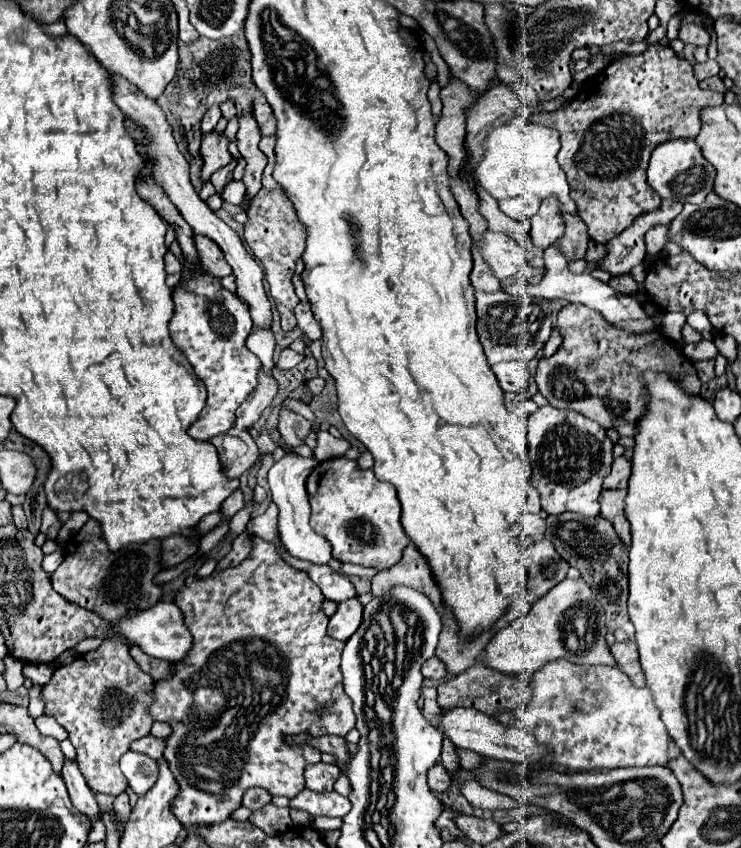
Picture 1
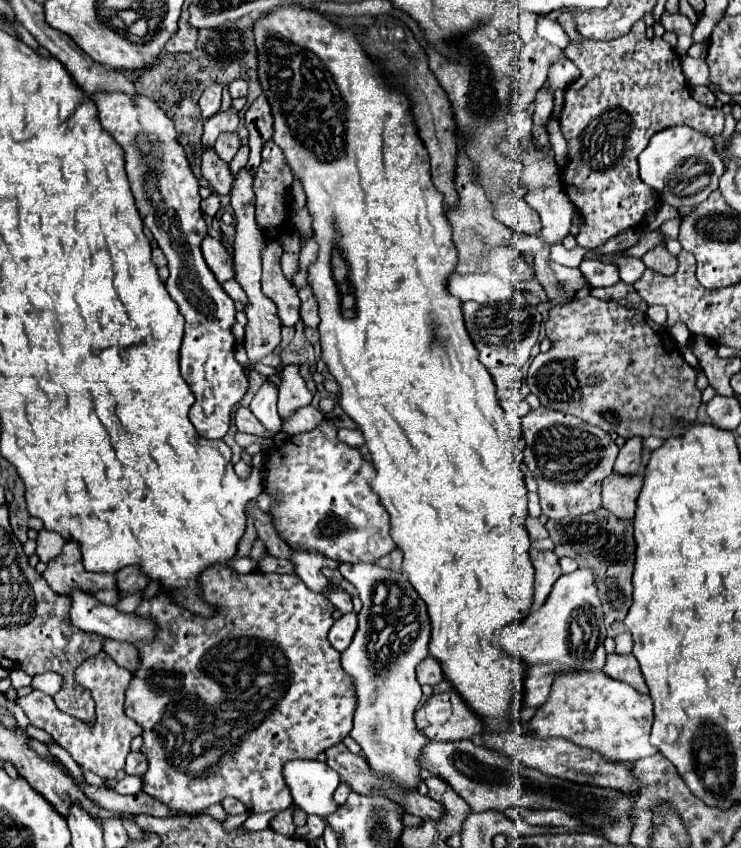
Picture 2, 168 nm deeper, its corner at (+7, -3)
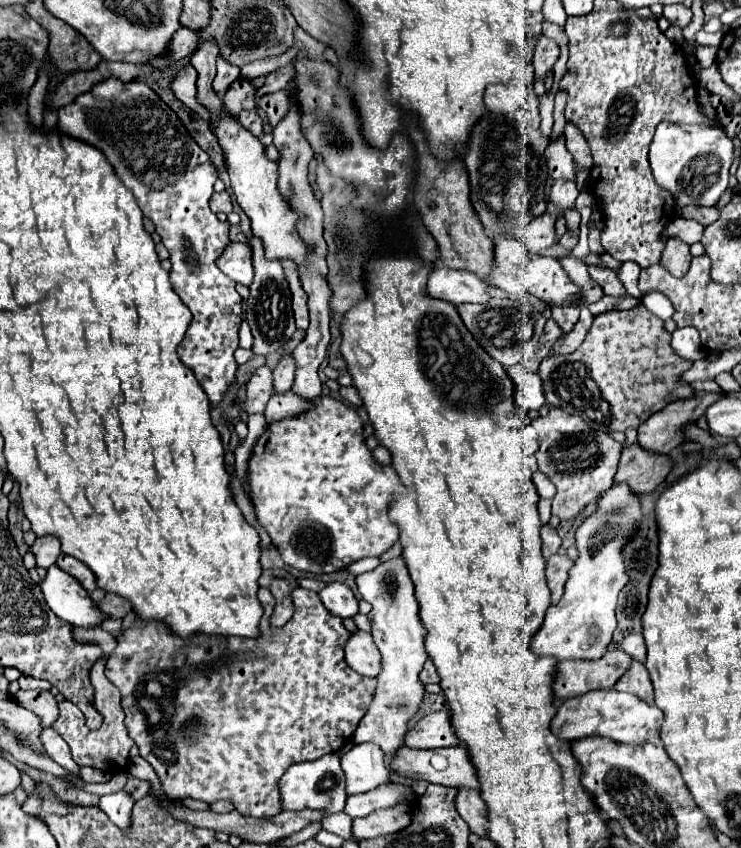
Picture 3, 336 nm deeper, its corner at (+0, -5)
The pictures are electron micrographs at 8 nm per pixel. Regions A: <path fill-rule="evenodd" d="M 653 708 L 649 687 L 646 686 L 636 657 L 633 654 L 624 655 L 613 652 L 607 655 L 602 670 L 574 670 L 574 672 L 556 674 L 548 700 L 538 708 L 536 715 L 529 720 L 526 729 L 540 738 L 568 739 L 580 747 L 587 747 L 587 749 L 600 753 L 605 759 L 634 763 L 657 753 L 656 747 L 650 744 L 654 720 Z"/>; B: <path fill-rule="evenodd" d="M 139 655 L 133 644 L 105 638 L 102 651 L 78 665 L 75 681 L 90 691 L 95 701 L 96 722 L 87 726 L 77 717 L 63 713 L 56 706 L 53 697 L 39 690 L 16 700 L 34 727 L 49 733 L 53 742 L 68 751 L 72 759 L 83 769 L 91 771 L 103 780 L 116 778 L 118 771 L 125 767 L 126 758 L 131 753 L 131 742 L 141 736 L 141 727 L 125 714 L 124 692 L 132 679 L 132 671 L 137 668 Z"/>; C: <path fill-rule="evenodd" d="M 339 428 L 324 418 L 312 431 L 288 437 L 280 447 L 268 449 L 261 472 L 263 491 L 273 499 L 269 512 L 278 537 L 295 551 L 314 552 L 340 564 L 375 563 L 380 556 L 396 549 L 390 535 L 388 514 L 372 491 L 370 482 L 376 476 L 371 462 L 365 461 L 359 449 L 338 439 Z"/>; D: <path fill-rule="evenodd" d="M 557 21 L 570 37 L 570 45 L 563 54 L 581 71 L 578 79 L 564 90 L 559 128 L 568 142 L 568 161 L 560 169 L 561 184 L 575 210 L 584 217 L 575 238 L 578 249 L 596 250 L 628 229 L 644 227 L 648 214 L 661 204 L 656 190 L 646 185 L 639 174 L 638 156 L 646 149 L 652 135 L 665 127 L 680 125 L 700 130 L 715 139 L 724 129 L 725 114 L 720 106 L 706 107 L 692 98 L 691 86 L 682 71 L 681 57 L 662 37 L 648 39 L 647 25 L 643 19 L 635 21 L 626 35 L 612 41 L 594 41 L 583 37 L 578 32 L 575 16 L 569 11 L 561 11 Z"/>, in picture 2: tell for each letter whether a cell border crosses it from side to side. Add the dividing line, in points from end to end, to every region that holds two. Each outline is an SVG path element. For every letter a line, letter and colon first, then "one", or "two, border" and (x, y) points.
A: two, border (600, 670), (609, 677), (627, 682), (639, 692), (648, 694)
B: two, border (102, 651), (116, 663), (130, 672)
C: one
D: one

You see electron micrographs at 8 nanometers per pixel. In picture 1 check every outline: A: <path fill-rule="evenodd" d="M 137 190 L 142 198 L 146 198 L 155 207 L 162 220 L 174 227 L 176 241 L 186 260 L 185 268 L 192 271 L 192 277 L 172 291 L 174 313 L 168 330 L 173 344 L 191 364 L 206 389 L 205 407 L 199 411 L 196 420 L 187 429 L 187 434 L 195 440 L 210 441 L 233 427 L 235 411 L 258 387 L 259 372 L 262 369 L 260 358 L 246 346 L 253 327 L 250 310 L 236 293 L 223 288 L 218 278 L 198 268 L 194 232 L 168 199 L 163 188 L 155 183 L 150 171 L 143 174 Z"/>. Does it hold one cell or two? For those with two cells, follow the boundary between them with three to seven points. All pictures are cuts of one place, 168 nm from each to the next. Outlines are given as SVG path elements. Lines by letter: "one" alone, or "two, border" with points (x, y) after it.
A: one

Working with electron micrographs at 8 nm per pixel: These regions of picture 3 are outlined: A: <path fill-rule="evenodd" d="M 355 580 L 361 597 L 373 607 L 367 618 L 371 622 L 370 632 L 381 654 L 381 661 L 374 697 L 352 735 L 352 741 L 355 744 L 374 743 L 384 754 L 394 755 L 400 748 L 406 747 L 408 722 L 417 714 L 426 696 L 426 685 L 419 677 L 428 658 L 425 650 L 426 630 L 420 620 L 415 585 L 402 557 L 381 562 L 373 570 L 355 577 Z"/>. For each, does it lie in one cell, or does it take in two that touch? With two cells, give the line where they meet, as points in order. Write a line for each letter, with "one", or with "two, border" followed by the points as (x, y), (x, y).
A: one

